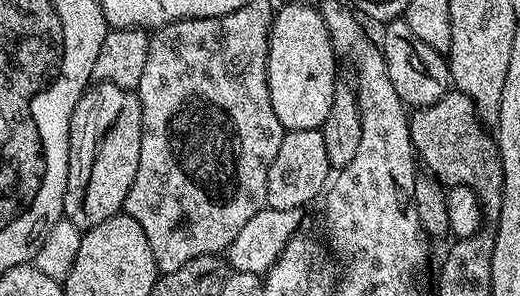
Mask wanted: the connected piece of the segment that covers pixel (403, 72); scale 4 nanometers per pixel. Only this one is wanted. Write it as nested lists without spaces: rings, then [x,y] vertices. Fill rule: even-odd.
[[[393,20],[387,23],[383,30],[382,49],[386,60],[386,72],[390,72],[390,84],[394,84],[394,92],[398,92],[405,107],[429,106],[437,102],[443,94],[448,93],[450,62],[445,55],[430,48],[430,44],[424,43],[423,40],[418,40],[418,36],[414,36],[414,32],[410,32],[410,28],[402,20]]]

